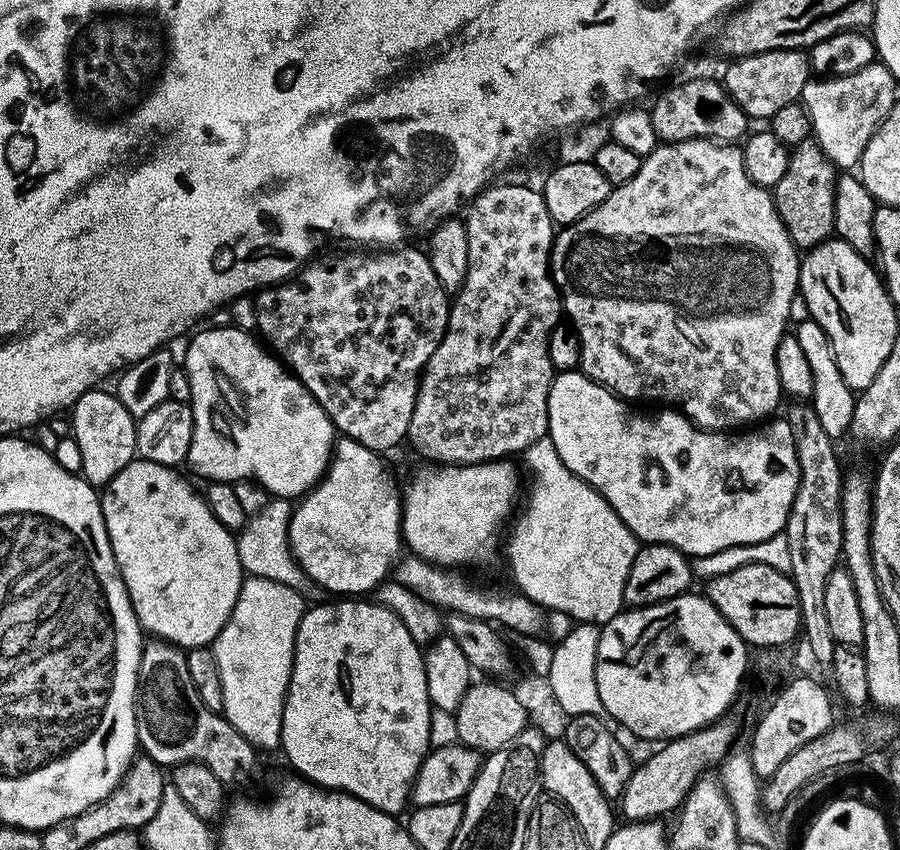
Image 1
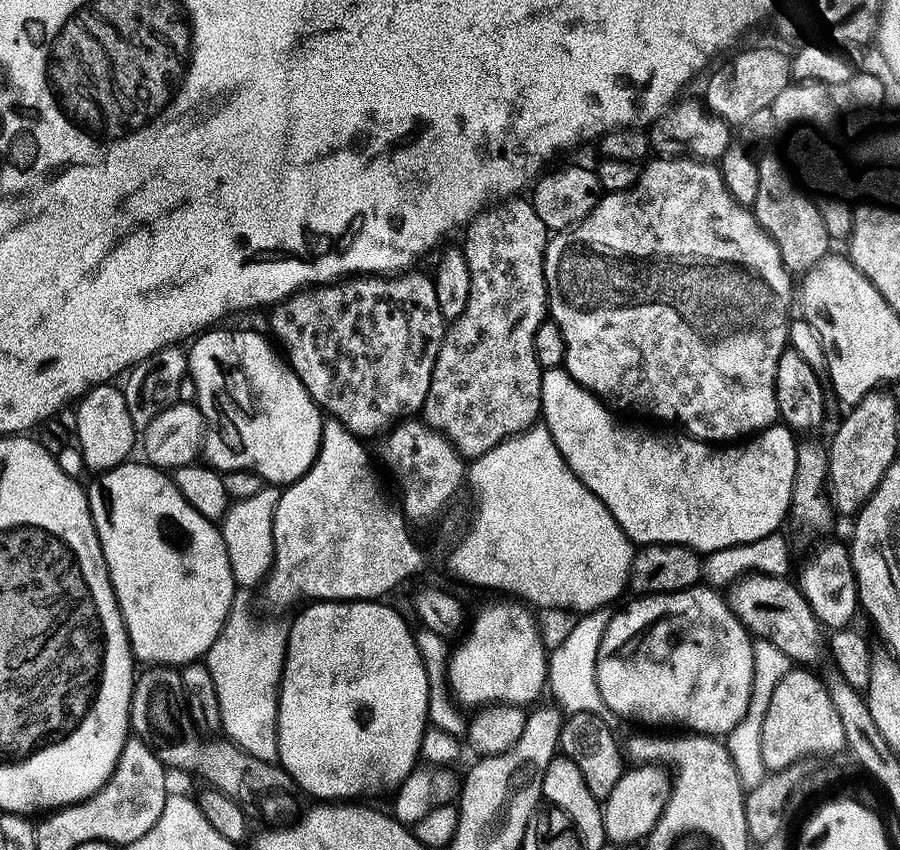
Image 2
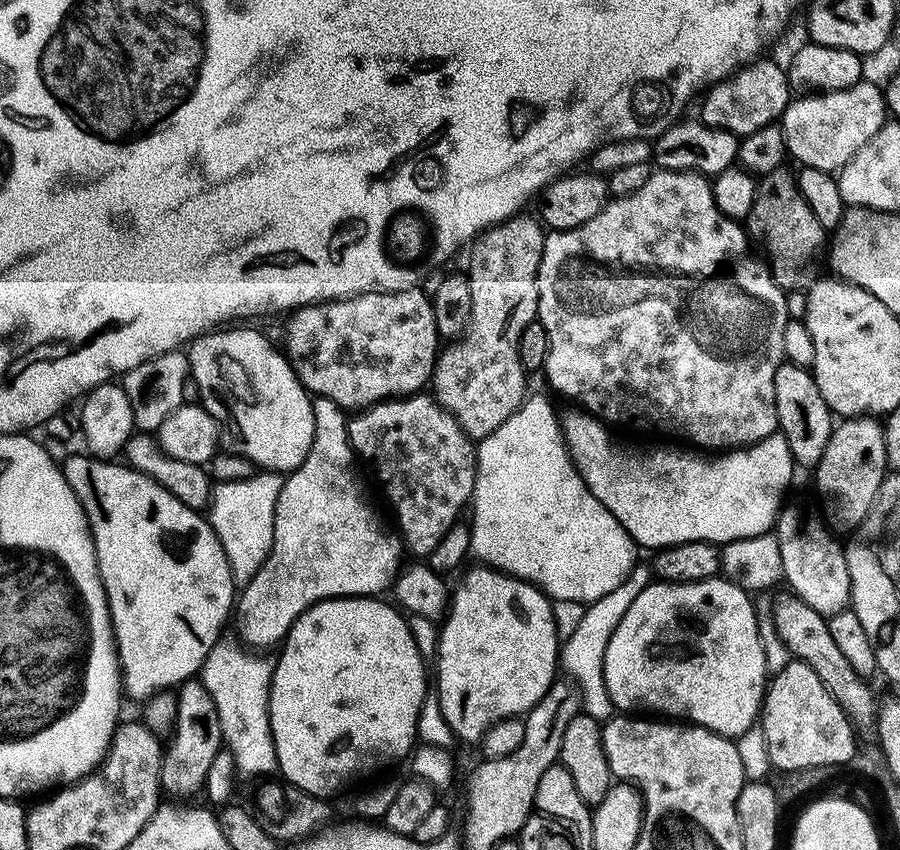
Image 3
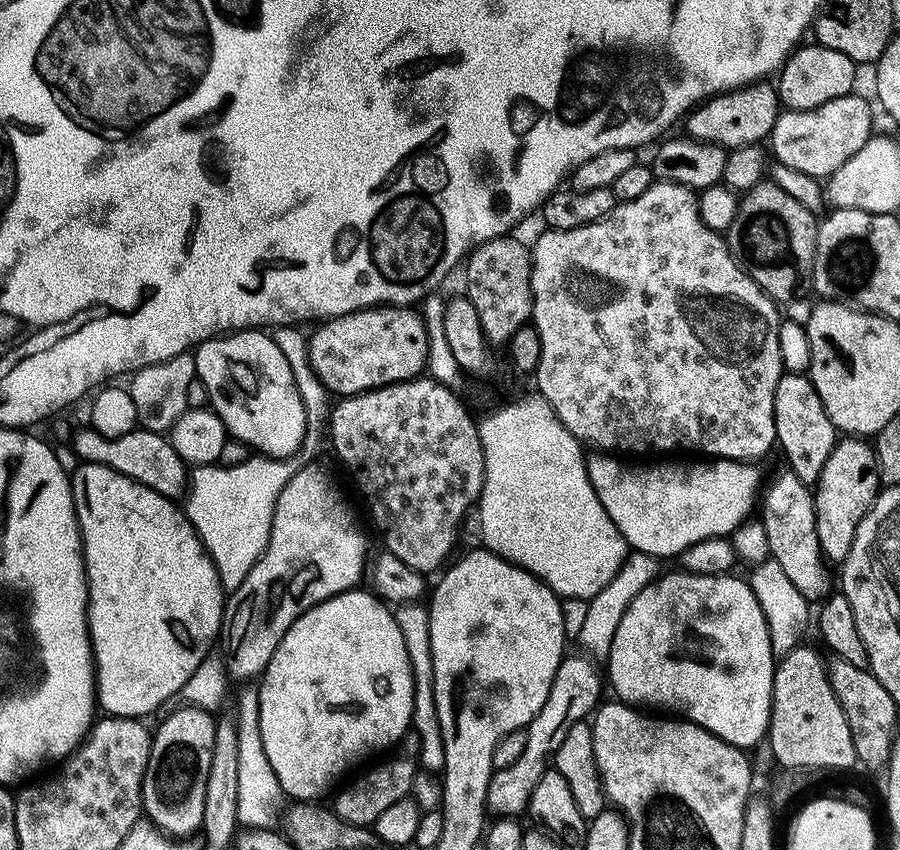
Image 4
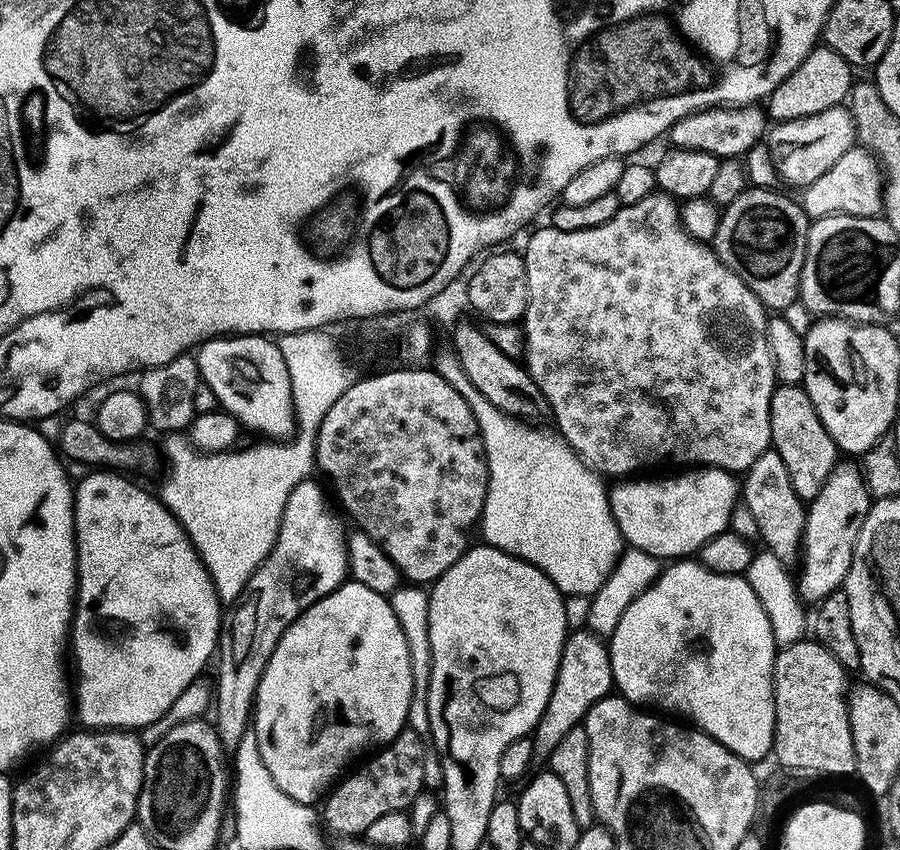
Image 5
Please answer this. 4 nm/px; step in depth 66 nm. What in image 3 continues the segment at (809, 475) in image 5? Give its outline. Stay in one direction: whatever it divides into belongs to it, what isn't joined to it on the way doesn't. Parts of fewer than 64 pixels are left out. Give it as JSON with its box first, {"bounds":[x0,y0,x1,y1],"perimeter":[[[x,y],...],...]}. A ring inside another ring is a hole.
{"bounds":[774,362,834,470],"perimeter":[[[782,362],[774,376],[774,406],[776,407],[776,427],[779,435],[786,438],[790,446],[790,454],[797,465],[808,470],[815,469],[816,463],[822,458],[826,444],[830,442],[834,427],[834,413],[829,408],[826,398],[822,398],[822,390],[818,390],[818,382],[812,377],[811,371],[803,364]]]}

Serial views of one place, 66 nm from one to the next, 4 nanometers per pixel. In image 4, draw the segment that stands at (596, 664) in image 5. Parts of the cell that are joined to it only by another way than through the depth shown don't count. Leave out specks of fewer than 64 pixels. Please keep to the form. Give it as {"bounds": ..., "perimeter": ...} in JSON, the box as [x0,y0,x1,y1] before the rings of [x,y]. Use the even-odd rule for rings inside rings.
{"bounds":[487,654,601,818],"perimeter":[[[568,654],[560,661],[552,679],[550,694],[546,694],[546,702],[542,702],[542,710],[538,710],[538,714],[529,722],[524,732],[525,746],[522,754],[518,754],[518,762],[514,762],[509,768],[497,768],[493,771],[488,783],[487,807],[491,811],[493,808],[497,817],[516,818],[521,815],[520,811],[523,813],[527,809],[534,794],[534,786],[538,786],[542,774],[549,771],[558,746],[562,746],[562,738],[566,738],[570,726],[580,720],[588,720],[601,703],[601,669],[599,672],[587,655],[579,655]]]}

